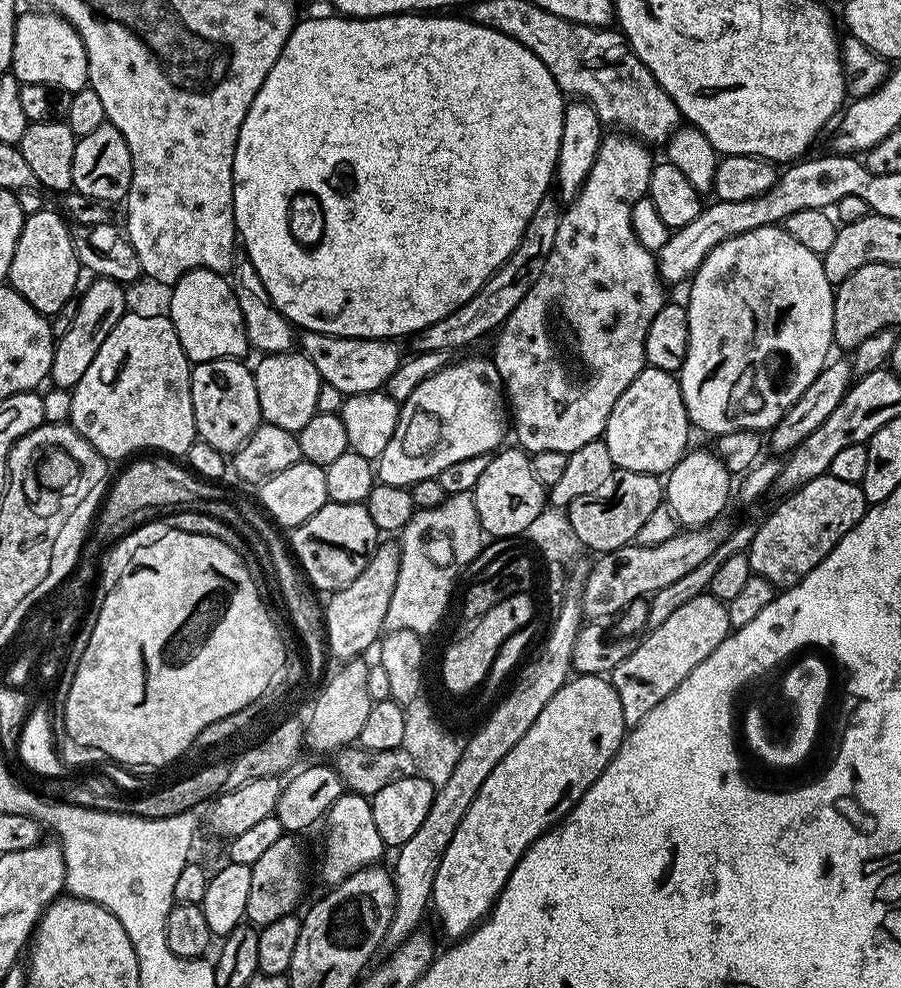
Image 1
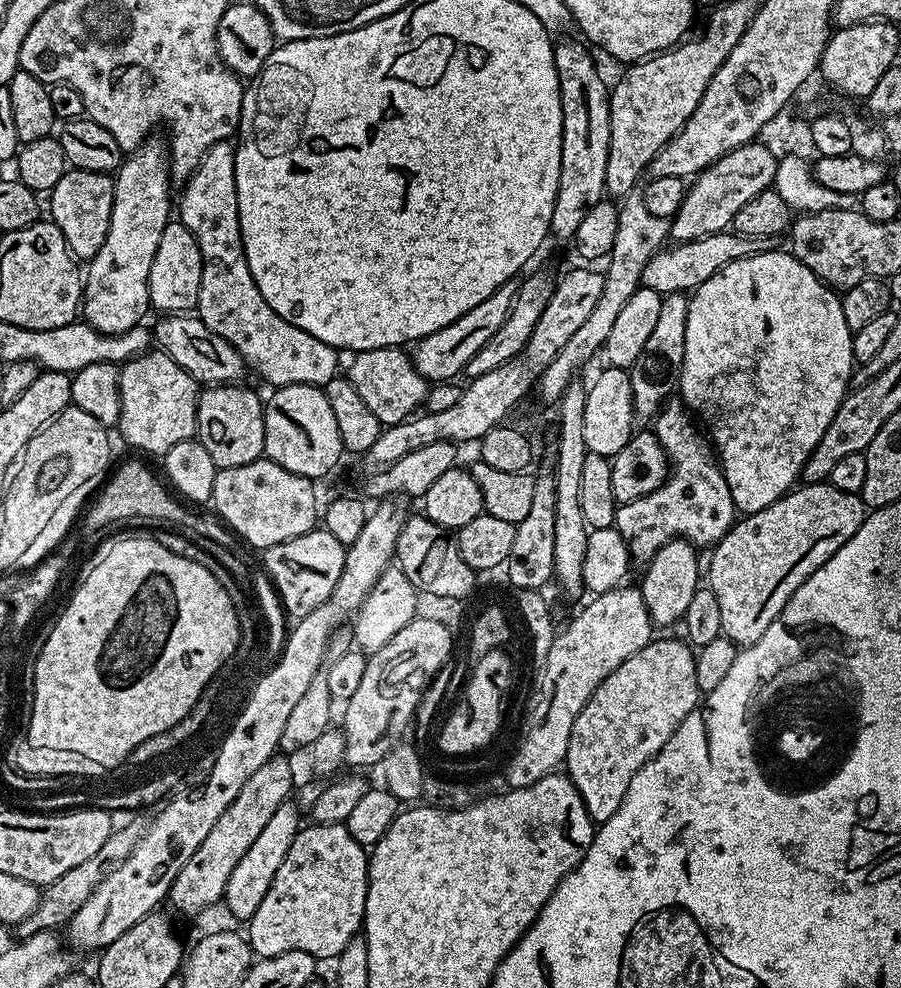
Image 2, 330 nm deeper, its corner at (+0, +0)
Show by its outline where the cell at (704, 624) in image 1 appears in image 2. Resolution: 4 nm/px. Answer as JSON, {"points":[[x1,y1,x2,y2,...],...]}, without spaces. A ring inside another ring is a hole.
{"points":[[653,638,646,646,642,646,642,650,638,650,638,654,626,658,626,662,622,662,622,666,618,666,618,670,610,673,600,683,598,690,594,690,594,694,586,702,582,714,578,714,578,719,574,722,574,730,570,730,570,746,566,746,566,758,564,759,566,775,574,782,578,794,582,794,582,802,586,806,590,818,597,825,605,824,610,818,610,814,614,814,614,810,618,810,618,806,622,806,622,798,626,798,630,778,634,778,634,774,638,774,638,770,642,770,642,766,646,762,650,762,656,757,658,750,662,750,662,746,666,746,666,742,676,733,682,721,701,703,702,693,696,681,696,652,683,639,680,640]]}

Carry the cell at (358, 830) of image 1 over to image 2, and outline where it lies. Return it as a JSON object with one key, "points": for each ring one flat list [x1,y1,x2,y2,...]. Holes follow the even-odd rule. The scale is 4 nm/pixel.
{"points":[[344,824,309,825,301,827,294,842,290,842,290,850,286,850,270,890,266,890,266,898,262,898,258,910,247,921,246,939,257,957,302,950,317,961,331,961,361,931,368,893,369,853]]}

